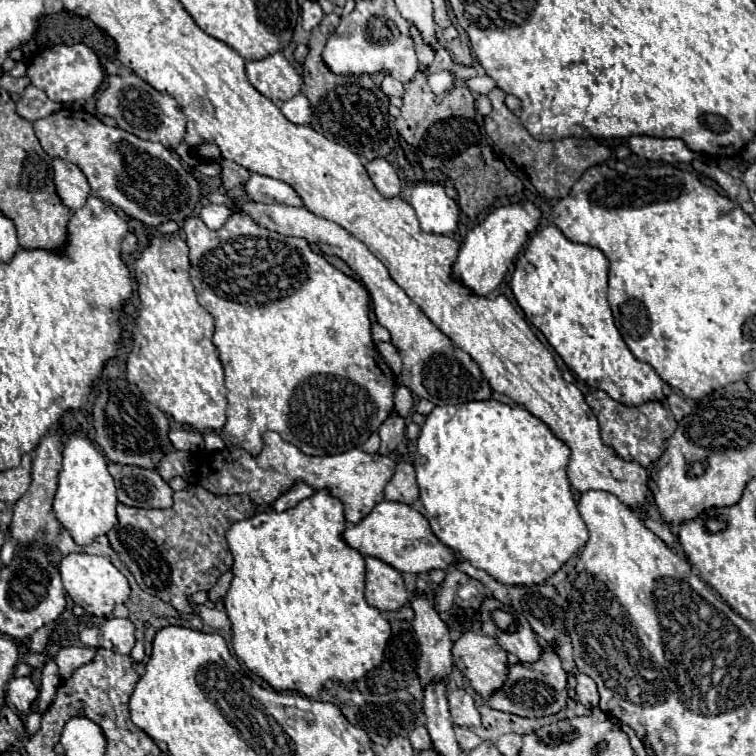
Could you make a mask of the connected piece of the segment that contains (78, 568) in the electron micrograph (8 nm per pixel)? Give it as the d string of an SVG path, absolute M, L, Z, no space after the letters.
M69 553L59 563L59 573L63 579L63 587L75 605L83 607L89 615L107 619L113 613L117 603L125 603L129 599L129 583L125 575L105 557L87 555L87 553Z

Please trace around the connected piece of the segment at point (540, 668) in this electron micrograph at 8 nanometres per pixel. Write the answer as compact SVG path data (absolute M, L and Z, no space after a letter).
M543 651L543 657L537 663L517 663L509 667L505 685L487 699L489 707L521 717L555 715L565 707L565 703L567 703L567 673L561 667L559 655L551 651Z

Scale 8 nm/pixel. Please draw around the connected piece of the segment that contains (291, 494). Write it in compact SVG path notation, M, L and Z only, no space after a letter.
M295 481L285 493L281 493L281 495L273 501L273 509L275 509L275 511L291 509L291 507L295 507L301 499L311 497L313 493L315 493L315 489L309 487L305 481Z

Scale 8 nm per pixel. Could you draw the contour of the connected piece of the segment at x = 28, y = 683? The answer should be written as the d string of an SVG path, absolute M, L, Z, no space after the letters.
M13 677L7 687L7 699L15 705L19 713L29 713L37 701L37 687L29 677Z

